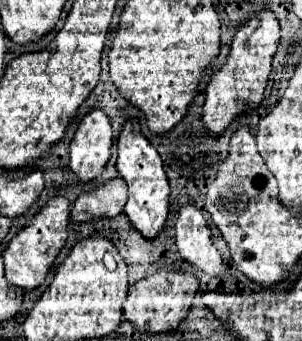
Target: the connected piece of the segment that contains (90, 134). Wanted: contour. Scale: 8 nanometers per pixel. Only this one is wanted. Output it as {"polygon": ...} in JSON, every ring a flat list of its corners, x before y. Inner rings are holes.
{"polygon":[[91,110,81,118,69,144,69,168,79,176,79,180,89,182,101,174,111,156,111,138,109,118,101,110]]}

